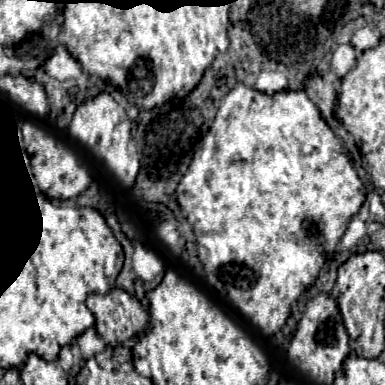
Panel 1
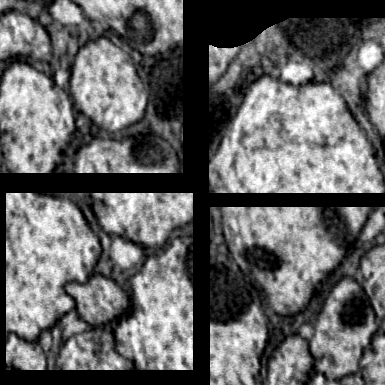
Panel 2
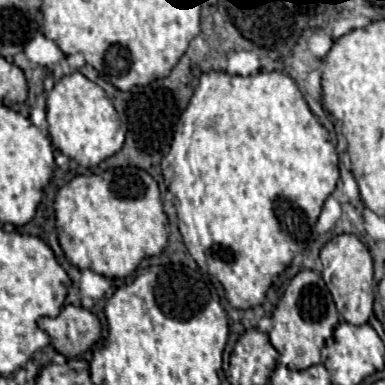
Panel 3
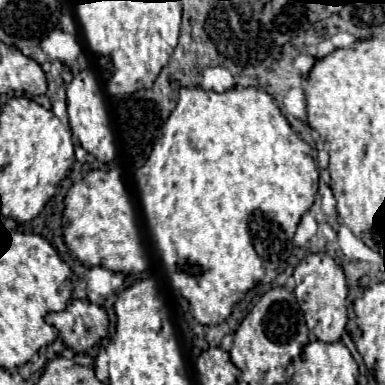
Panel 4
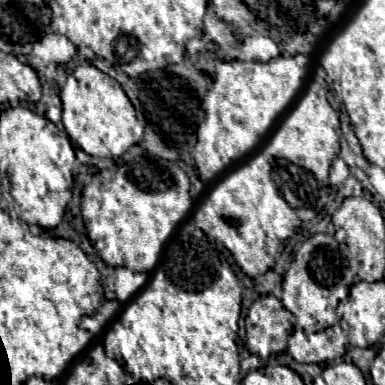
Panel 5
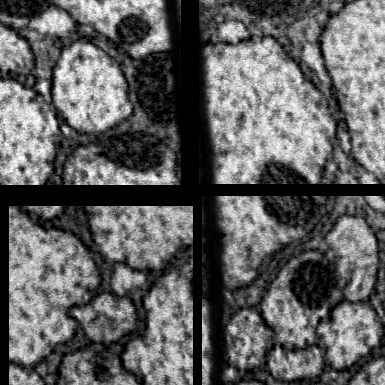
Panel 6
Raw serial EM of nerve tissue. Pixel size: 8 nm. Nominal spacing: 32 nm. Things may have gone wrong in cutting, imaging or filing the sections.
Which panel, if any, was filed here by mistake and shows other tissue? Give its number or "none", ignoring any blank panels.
none

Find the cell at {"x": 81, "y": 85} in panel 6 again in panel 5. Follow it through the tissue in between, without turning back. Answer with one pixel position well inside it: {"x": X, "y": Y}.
{"x": 97, "y": 112}

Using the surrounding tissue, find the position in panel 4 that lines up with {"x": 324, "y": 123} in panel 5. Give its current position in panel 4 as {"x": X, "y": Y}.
{"x": 304, "y": 179}

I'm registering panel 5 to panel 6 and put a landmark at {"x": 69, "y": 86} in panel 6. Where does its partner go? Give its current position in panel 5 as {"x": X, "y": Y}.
{"x": 77, "y": 111}

